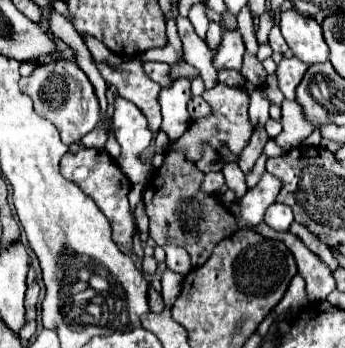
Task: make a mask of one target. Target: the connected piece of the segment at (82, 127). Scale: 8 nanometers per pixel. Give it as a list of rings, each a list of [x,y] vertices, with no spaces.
[[[52,61],[38,65],[32,75],[20,79],[20,89],[34,101],[34,111],[48,119],[60,133],[62,143],[70,145],[80,141],[86,133],[90,133],[100,121],[100,107],[94,95],[94,87],[88,81],[86,73],[74,61]]]

